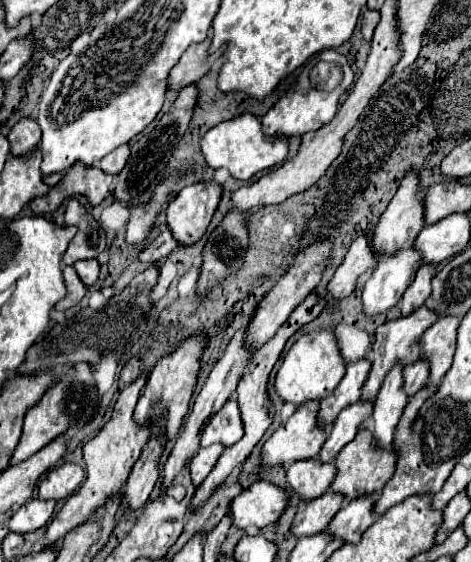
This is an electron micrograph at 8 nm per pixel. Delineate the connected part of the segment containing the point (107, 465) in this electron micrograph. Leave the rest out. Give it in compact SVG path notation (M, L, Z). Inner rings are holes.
M141 374L135 382L131 382L117 398L115 402L115 410L111 420L105 424L105 428L83 446L83 458L85 458L85 466L87 466L87 476L85 482L67 498L65 506L59 510L59 514L53 518L53 522L47 528L45 534L45 546L51 546L55 542L59 542L69 530L73 530L75 526L87 522L91 518L91 514L103 506L113 494L117 494L117 490L121 490L121 486L127 482L129 472L133 468L133 464L137 462L145 442L151 436L151 422L147 424L137 424L133 420L133 410L139 398L141 388L147 382L147 374ZM119 484L119 486L117 486Z

